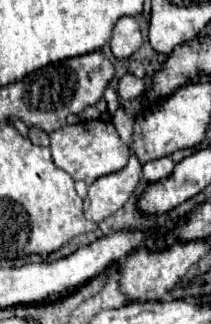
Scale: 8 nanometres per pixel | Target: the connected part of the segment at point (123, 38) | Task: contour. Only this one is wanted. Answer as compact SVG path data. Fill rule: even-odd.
M130 16L126 18L120 18L114 26L114 32L112 32L112 40L110 40L110 48L112 48L112 54L116 58L130 58L142 44L142 34L140 34L140 28L138 28L138 22Z

